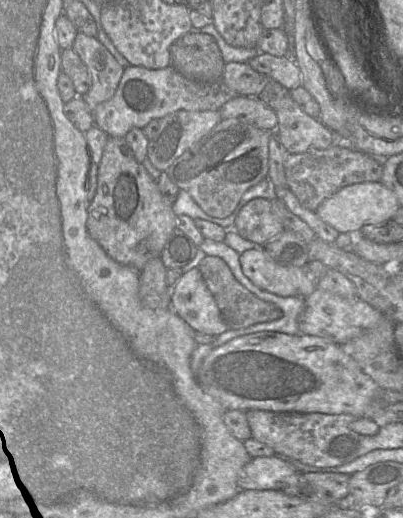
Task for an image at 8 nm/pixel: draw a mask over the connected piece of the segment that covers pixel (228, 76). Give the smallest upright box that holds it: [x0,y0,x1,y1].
[222,62,266,97]

